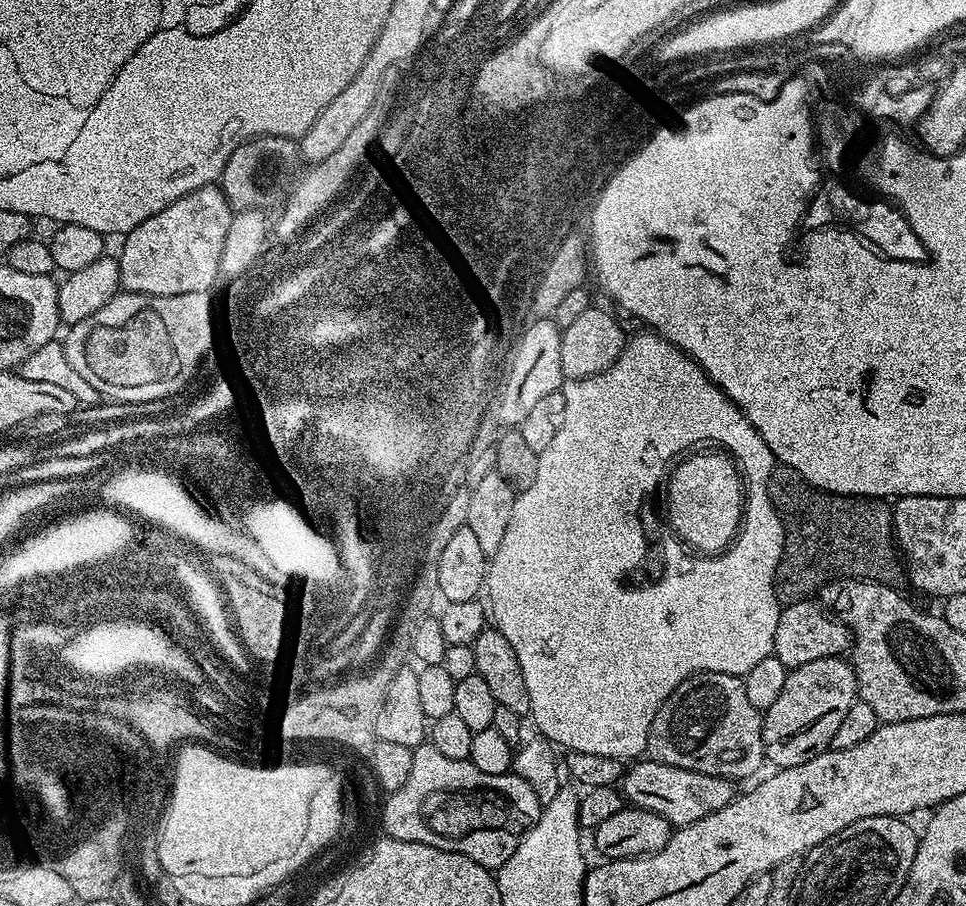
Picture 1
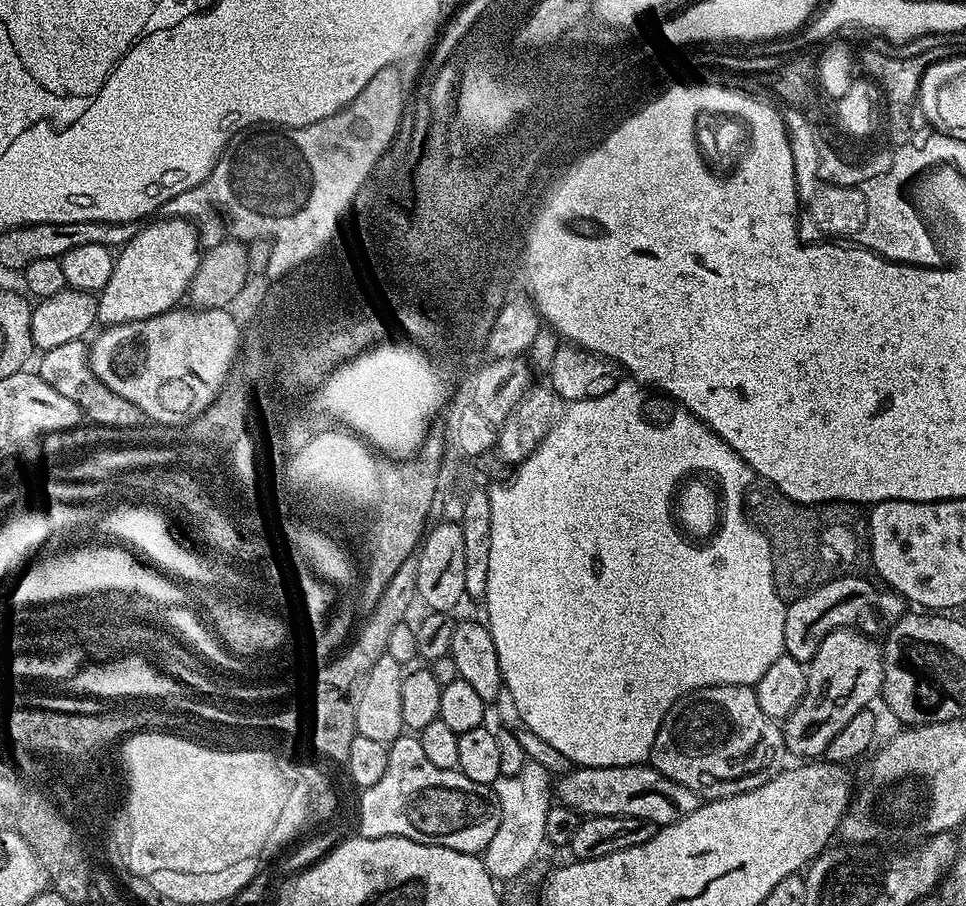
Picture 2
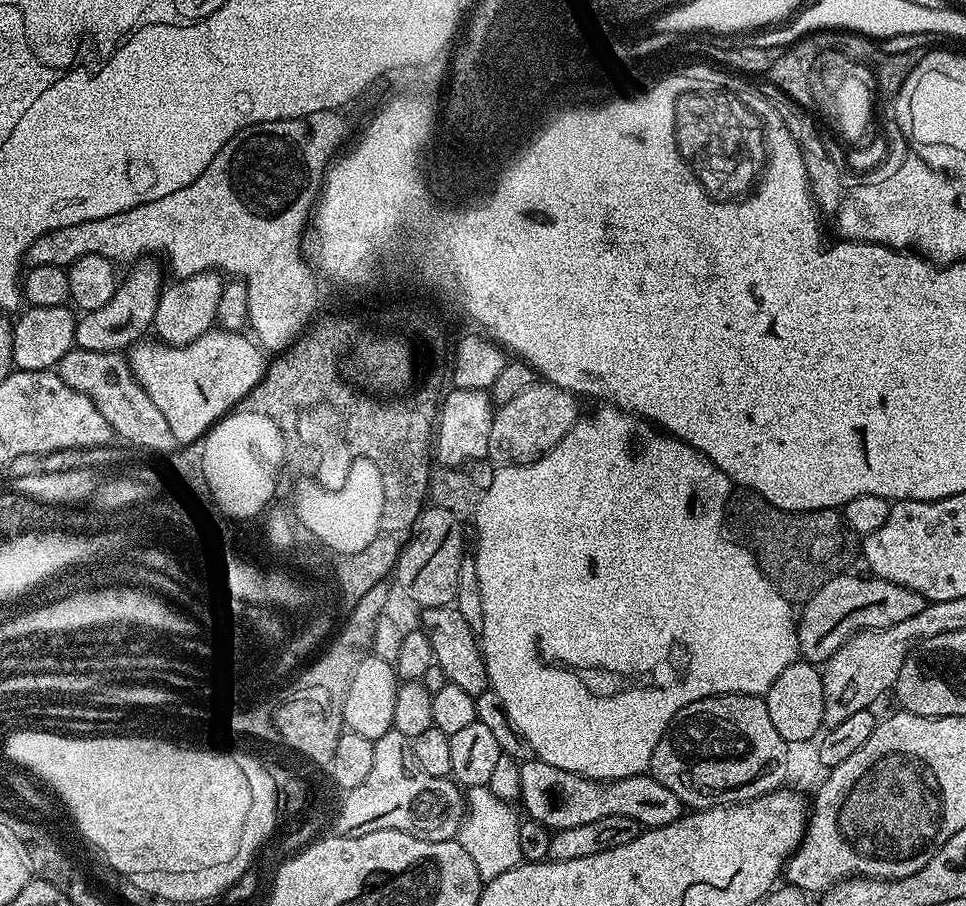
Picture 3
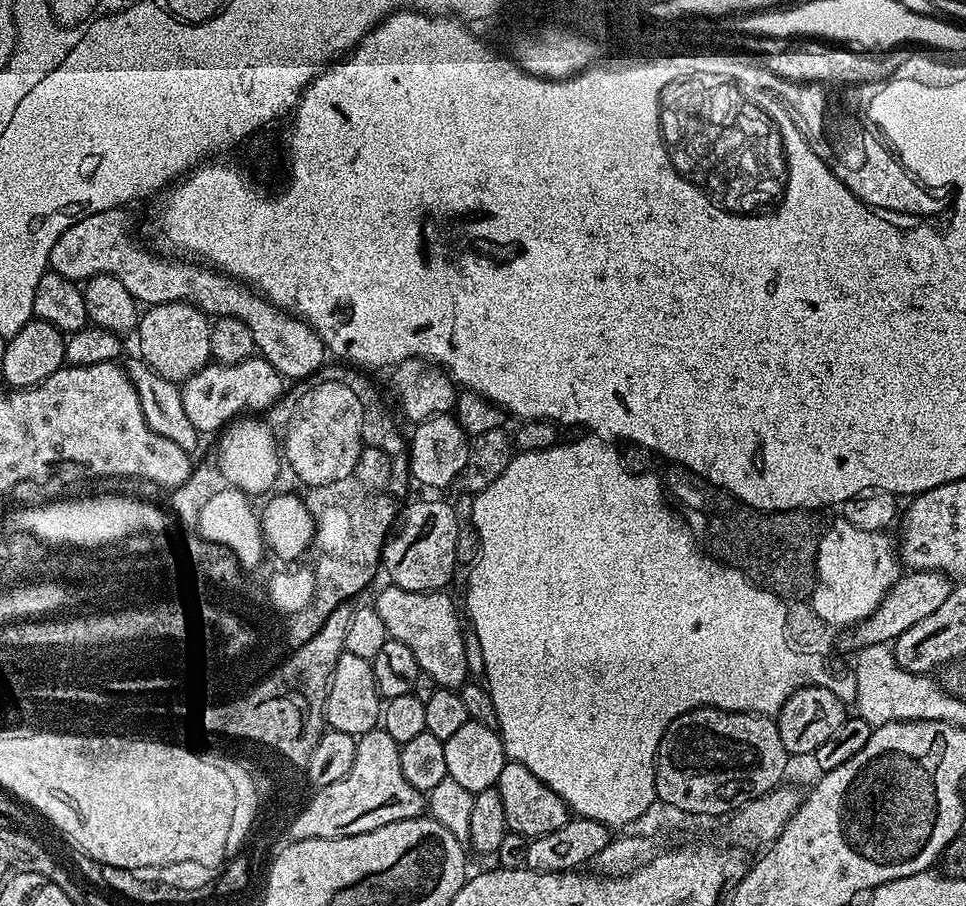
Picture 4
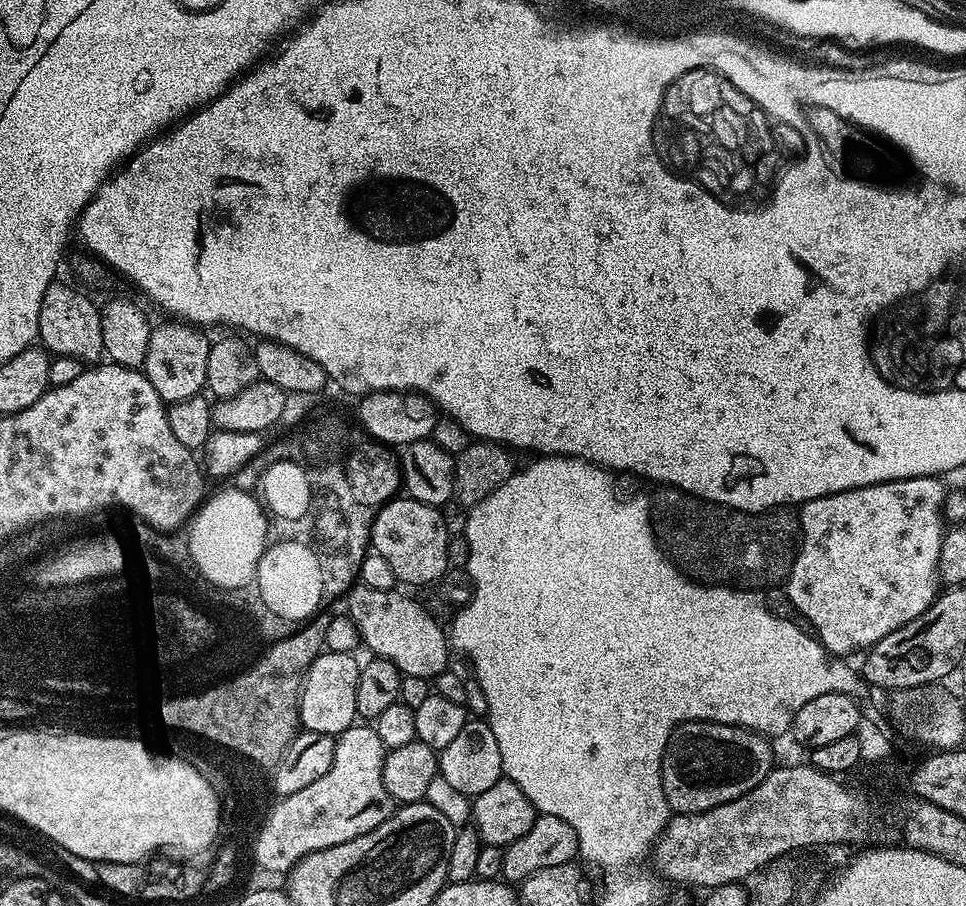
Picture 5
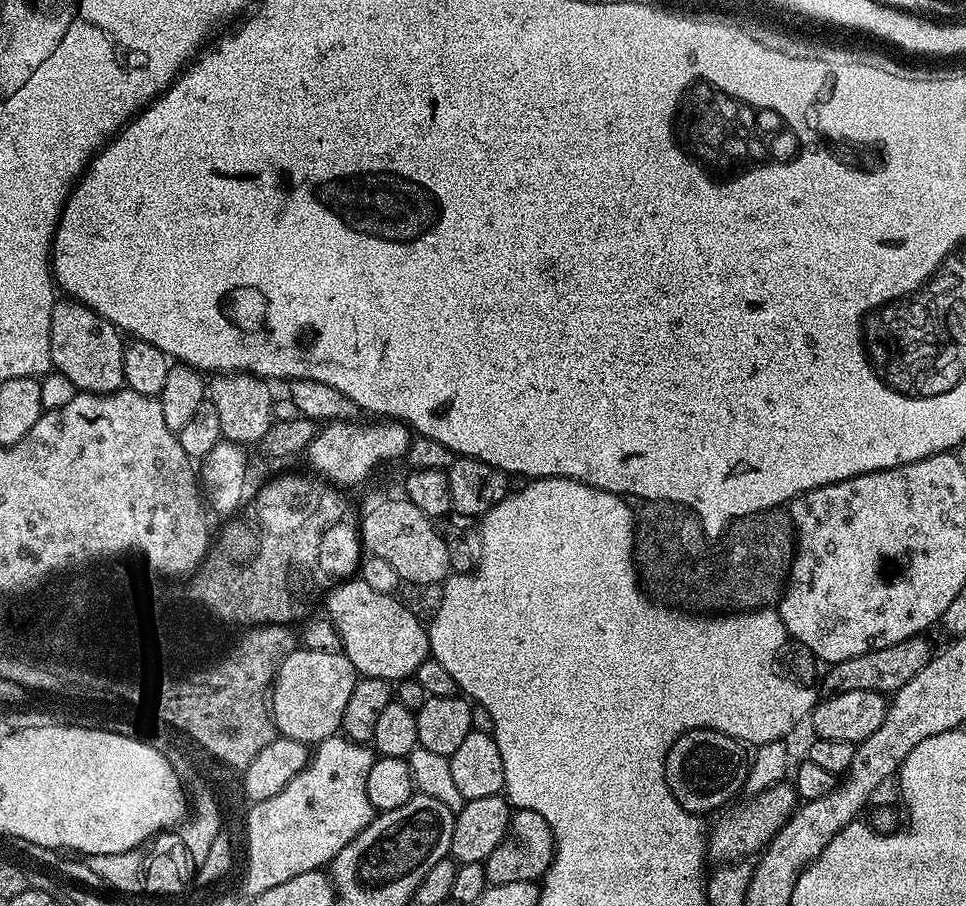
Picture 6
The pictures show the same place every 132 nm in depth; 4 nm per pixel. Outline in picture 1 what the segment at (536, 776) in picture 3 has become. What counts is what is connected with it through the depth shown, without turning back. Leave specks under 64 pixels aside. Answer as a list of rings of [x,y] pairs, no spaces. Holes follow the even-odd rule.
[[[651,758],[637,759],[622,777],[623,797],[631,807],[649,808],[654,814],[662,814],[662,818],[674,826],[693,824],[722,810],[722,806],[734,798],[732,788],[733,781],[726,778],[682,770],[678,766],[663,764]]]

